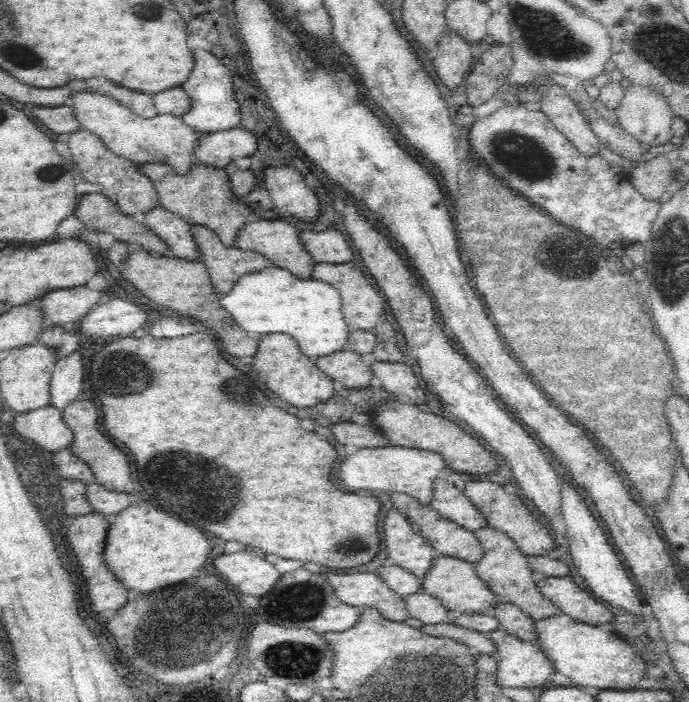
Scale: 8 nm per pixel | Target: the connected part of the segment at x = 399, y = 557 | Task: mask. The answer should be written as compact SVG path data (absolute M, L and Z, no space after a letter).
M396 508L387 513L383 528L389 556L396 564L414 571L424 580L440 556L430 544L430 539L422 535L404 512Z

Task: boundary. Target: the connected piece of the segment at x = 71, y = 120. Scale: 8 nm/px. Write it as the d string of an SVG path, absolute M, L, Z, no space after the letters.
M32 106L32 115L56 133L74 133L82 129L82 123L74 106L42 107Z

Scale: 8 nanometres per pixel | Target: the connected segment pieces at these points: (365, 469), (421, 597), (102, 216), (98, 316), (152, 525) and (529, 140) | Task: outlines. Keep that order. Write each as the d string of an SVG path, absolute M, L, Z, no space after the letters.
M400 446L387 448L362 448L342 462L340 478L346 486L360 490L360 493L369 493L373 490L383 490L390 494L404 493L430 505L435 494L435 483L442 479L444 470L450 468L447 459L434 450L419 450Z
M424 590L406 598L411 616L418 618L424 625L454 623L457 618L457 612L451 611L442 600Z
M90 193L79 198L75 212L84 223L92 226L97 232L110 232L118 241L127 244L141 244L151 254L168 254L170 245L154 232L152 227L133 220L116 206L108 196Z
M109 298L83 318L80 330L83 336L94 334L108 339L113 336L130 337L136 330L147 327L151 320L150 312L144 312L136 304Z
M140 496L116 515L108 530L104 559L132 592L148 592L194 576L206 564L210 552L212 544L204 532L192 524L184 524L184 520L164 510L158 510Z
M522 102L498 108L496 112L478 120L470 130L470 144L490 166L493 174L510 184L557 221L591 237L604 249L626 249L630 244L646 243L653 222L660 210L660 199L648 198L630 182L625 173L618 173L610 164L606 151L588 154L566 138L541 110L527 109Z

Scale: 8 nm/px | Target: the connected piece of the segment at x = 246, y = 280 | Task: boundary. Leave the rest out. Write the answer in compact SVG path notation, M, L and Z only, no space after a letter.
M279 266L240 278L239 285L230 294L224 294L223 302L230 314L240 323L240 326L249 333L258 334L258 336L272 333L290 335L296 339L302 352L313 359L340 352L348 342L350 334L356 329L346 321L342 293L340 293L338 287L314 278L298 278L289 270Z

